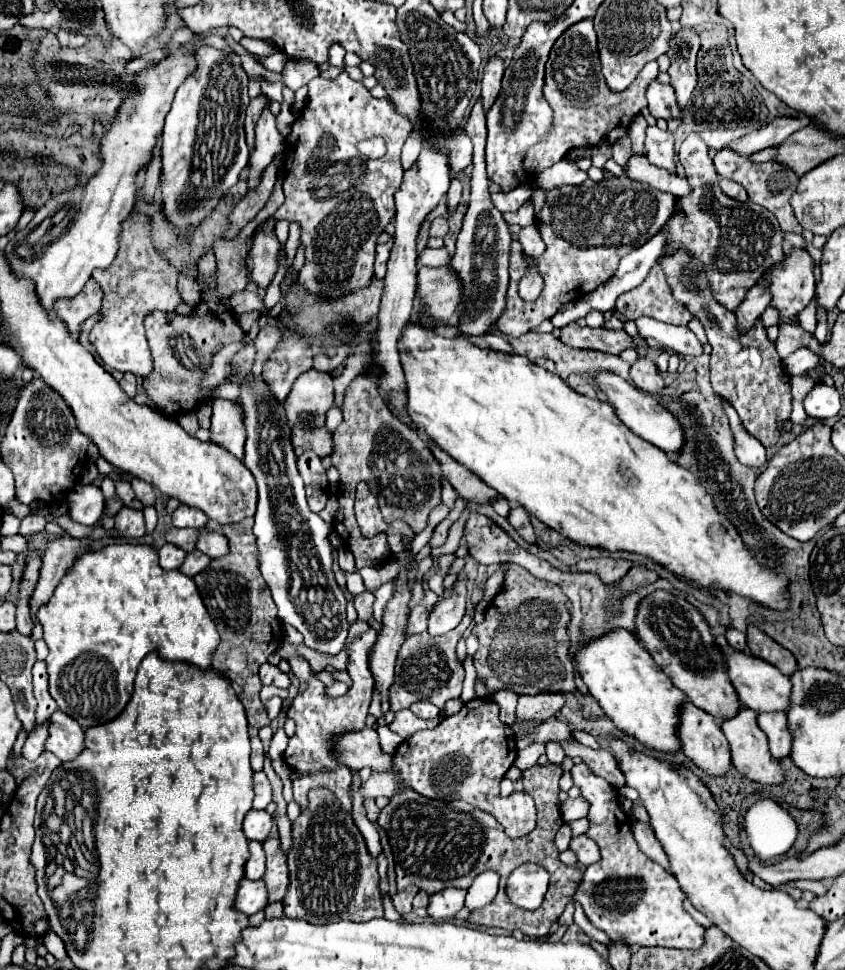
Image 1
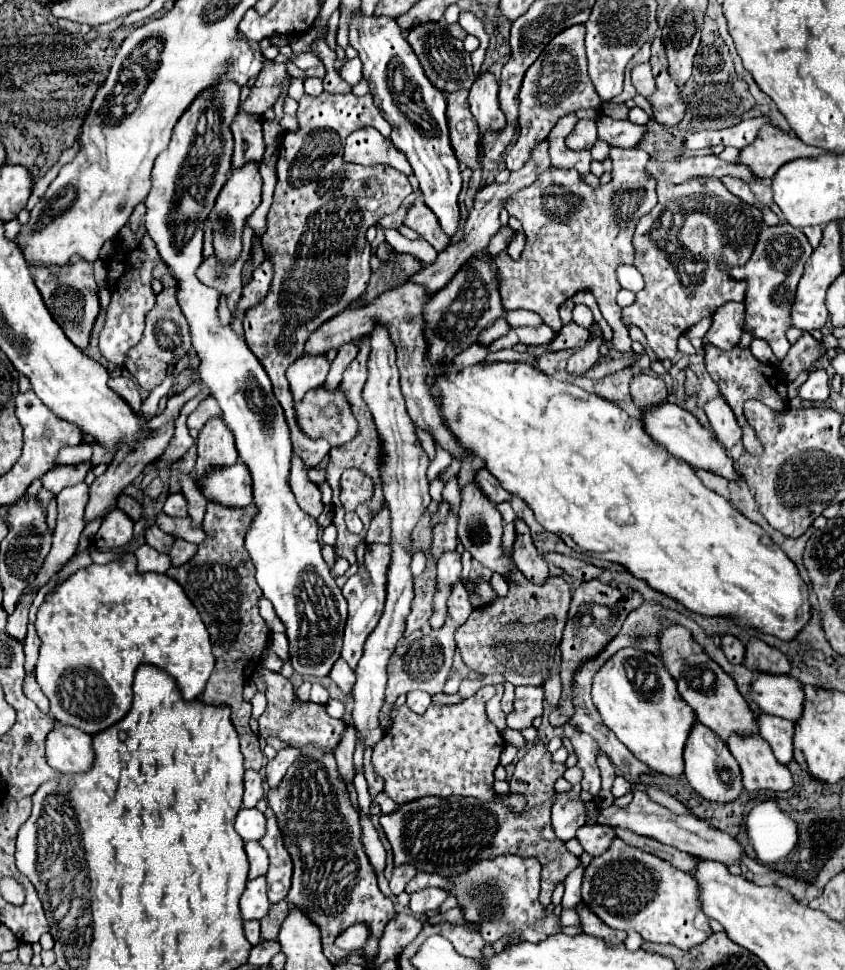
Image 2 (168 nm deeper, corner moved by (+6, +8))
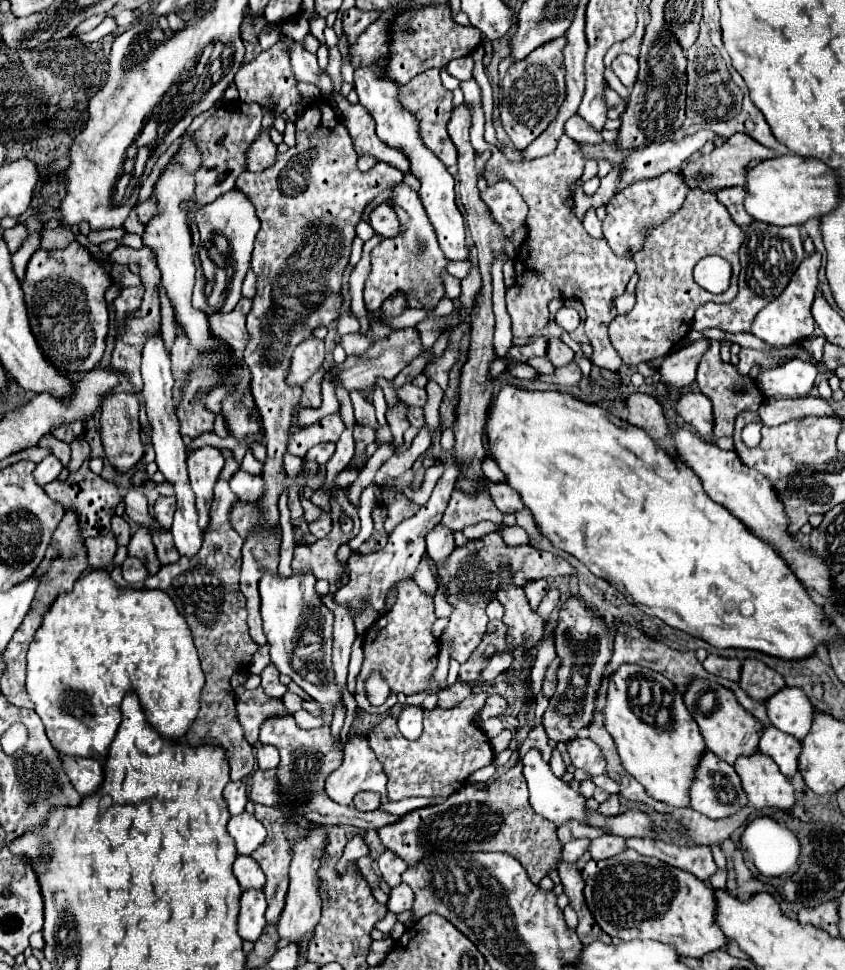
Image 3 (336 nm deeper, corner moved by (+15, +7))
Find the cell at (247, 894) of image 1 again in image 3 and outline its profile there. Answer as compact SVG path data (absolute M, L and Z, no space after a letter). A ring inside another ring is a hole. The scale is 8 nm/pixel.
M245 890L241 894L241 912L237 918L237 930L243 940L255 942L265 928L265 896L261 890Z

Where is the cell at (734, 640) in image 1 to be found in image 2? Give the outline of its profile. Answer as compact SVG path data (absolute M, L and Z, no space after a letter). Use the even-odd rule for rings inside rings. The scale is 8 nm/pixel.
M724 635L720 649L724 651L726 659L730 659L730 663L734 663L734 665L738 665L738 663L744 661L744 645L736 637Z

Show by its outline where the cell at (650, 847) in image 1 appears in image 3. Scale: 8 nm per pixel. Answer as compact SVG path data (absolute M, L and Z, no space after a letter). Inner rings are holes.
M627 838L627 848L633 848L635 852L643 856L655 856L661 862L681 868L685 872L691 872L699 880L709 880L717 872L717 864L713 860L709 846L675 846L661 840L649 840L649 838Z

